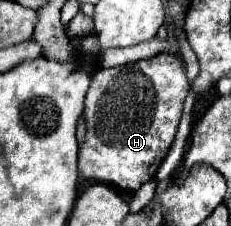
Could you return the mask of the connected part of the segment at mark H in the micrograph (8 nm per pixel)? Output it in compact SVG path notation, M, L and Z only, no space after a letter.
M158 54L154 58L138 60L134 64L124 64L118 68L100 68L94 74L90 90L86 94L86 138L78 158L80 174L84 178L112 184L130 192L136 192L144 182L150 182L156 176L164 156L168 154L170 144L174 142L188 90L190 84L186 78L184 62L176 54Z

